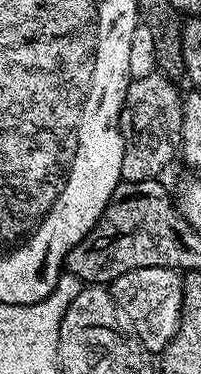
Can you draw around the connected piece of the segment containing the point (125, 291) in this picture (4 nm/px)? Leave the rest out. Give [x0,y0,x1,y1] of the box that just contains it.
[109,267,183,354]

